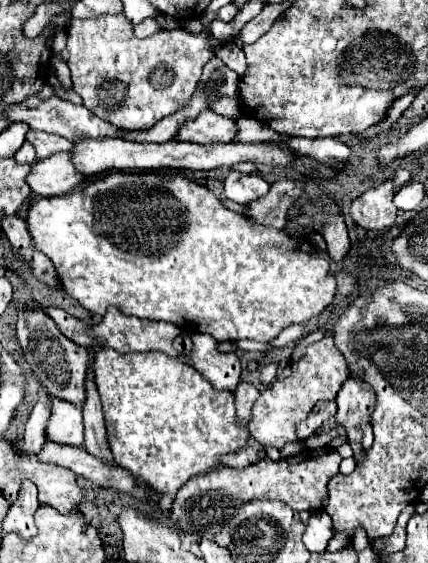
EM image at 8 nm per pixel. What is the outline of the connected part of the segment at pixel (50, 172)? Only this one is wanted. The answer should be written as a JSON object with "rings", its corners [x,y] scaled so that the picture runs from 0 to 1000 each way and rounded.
{"rings":[[[129,272],[110,282],[86,282],[68,304],[68,332],[82,346],[119,350],[152,346],[194,325],[194,314],[175,307],[161,272]]]}

